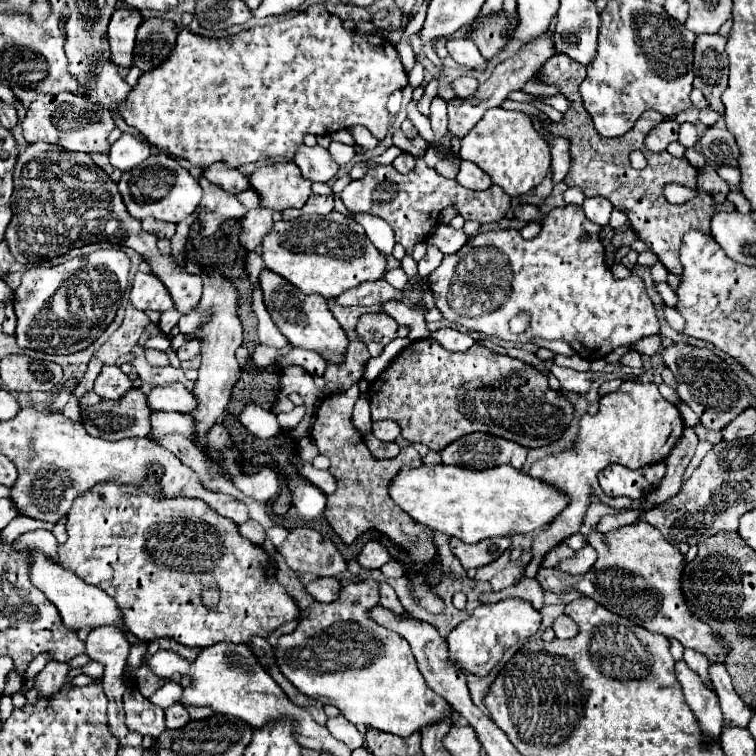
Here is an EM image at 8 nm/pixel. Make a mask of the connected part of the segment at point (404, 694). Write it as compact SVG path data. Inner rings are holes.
M374 579L342 587L336 603L320 605L318 611L314 605L296 631L280 639L276 661L298 691L324 705L336 705L350 723L408 737L440 719L452 719L454 711L428 689L408 641L370 619L368 609L379 599Z

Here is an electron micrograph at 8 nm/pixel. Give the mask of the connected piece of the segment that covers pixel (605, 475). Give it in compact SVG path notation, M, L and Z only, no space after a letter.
M654 463L644 469L628 469L624 465L608 465L598 473L600 487L606 495L618 497L626 495L630 499L644 499L650 491L654 491L666 471L666 463Z

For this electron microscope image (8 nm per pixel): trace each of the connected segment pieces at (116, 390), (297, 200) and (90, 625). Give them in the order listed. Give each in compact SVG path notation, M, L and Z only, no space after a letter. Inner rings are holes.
M104 365L94 381L94 391L104 399L118 399L132 391L132 387L132 379L124 375L122 369L116 365Z
M294 161L270 163L250 175L250 185L262 195L262 207L284 211L288 207L300 209L310 197L310 181L302 177Z
M32 551L32 569L30 569L30 577L32 583L56 605L56 609L60 611L60 617L64 621L64 627L72 629L72 631L80 631L80 629L96 629L96 627L116 627L126 635L126 641L134 647L144 645L142 639L138 639L132 631L128 631L122 611L116 605L116 601L104 593L98 587L86 585L80 577L76 577L74 573L62 569L58 563L50 561L48 557L44 557L42 551Z

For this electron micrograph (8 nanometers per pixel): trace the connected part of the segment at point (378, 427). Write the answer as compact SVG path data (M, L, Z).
M386 419L386 421L376 421L376 423L372 425L372 433L374 433L374 437L380 439L380 441L394 441L394 439L400 435L400 425L398 425L396 421L390 421L390 419Z

